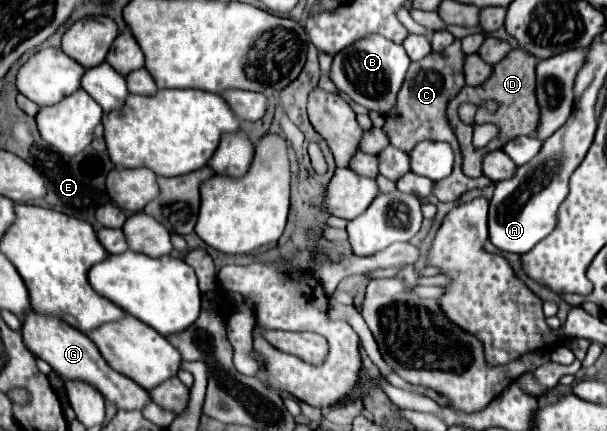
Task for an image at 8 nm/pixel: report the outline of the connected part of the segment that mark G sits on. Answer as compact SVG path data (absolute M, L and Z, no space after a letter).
M28 313L28 317L24 317L24 321L22 321L22 337L24 337L26 347L36 357L44 359L52 367L54 373L58 373L62 379L68 379L68 381L84 381L84 383L92 385L116 409L132 411L132 409L144 409L146 405L152 403L146 389L142 389L130 377L124 377L122 373L114 371L106 363L106 359L100 355L98 347L86 333L68 329L68 325L64 325L62 321L56 321L56 317L40 317L36 313Z

